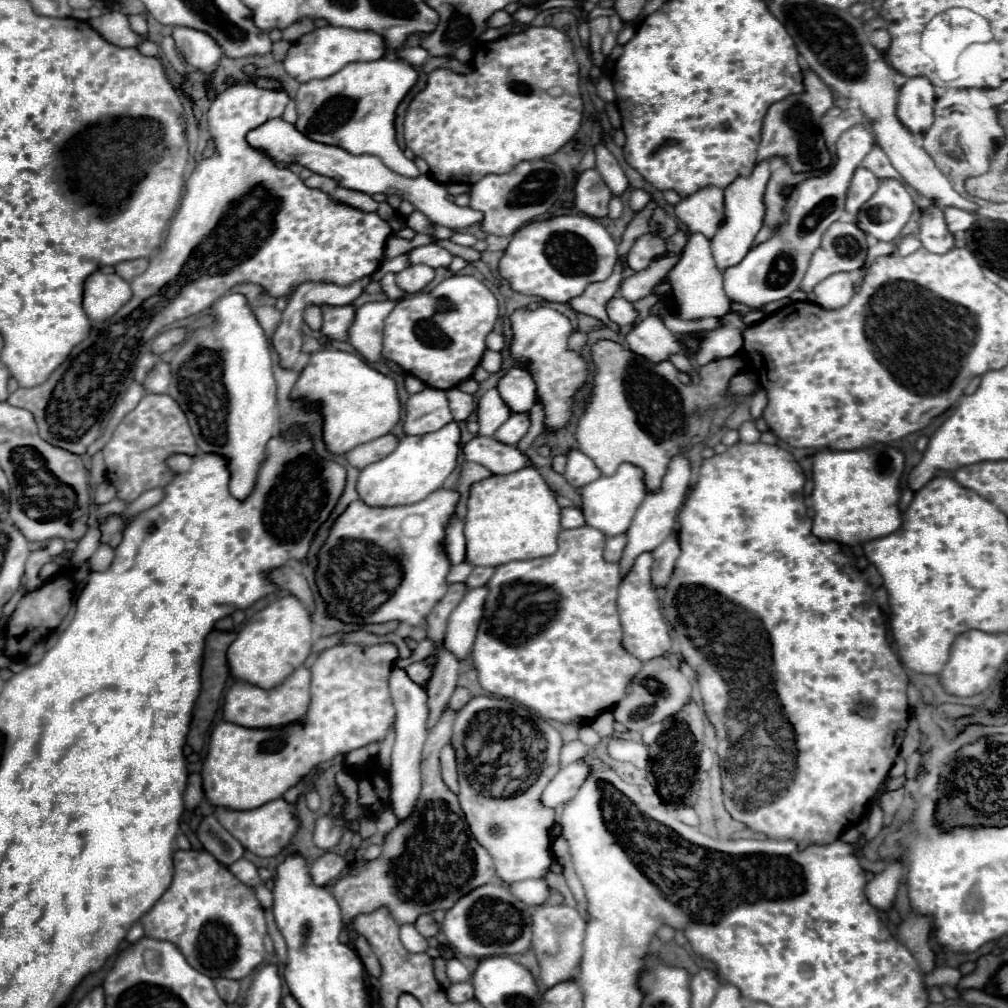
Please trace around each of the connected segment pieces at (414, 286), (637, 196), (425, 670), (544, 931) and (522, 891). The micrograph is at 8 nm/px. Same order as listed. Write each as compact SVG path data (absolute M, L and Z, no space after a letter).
M408 265L404 271L400 271L396 275L396 285L404 293L412 295L412 293L422 291L432 279L434 279L434 269L432 267L426 267L426 265Z
M634 189L632 195L630 195L630 207L632 207L634 211L640 211L640 209L646 207L646 203L648 203L650 199L652 199L652 197L650 197L648 191L644 191L644 189Z
M410 663L408 667L406 667L406 673L408 673L408 677L414 681L414 683L418 683L418 685L424 685L428 679L430 679L430 675L432 675L432 667L430 665L422 665L422 663Z
M564 905L538 907L534 911L534 937L532 947L540 965L540 981L544 987L566 979L578 979L580 975L580 957L582 957L582 939L584 939L584 917L576 909Z
M526 879L526 881L520 881L520 883L512 883L512 885L506 885L502 881L498 881L498 883L508 887L514 897L522 899L522 903L526 903L530 907L542 903L548 897L548 885L546 885L544 879Z

